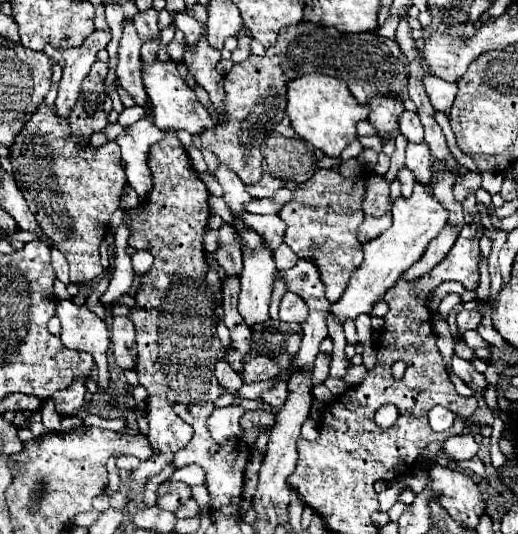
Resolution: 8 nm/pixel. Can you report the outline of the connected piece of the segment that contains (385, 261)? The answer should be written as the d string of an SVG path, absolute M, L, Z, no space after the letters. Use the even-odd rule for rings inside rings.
M416 182L410 198L398 198L394 202L392 226L372 242L362 244L364 260L360 268L352 272L352 278L342 298L330 306L330 314L334 314L340 324L344 324L346 320L356 320L356 316L360 314L370 314L372 306L384 298L384 294L396 284L396 280L422 258L426 246L430 244L430 240L434 240L440 234L446 220L448 212L434 198L432 186Z

